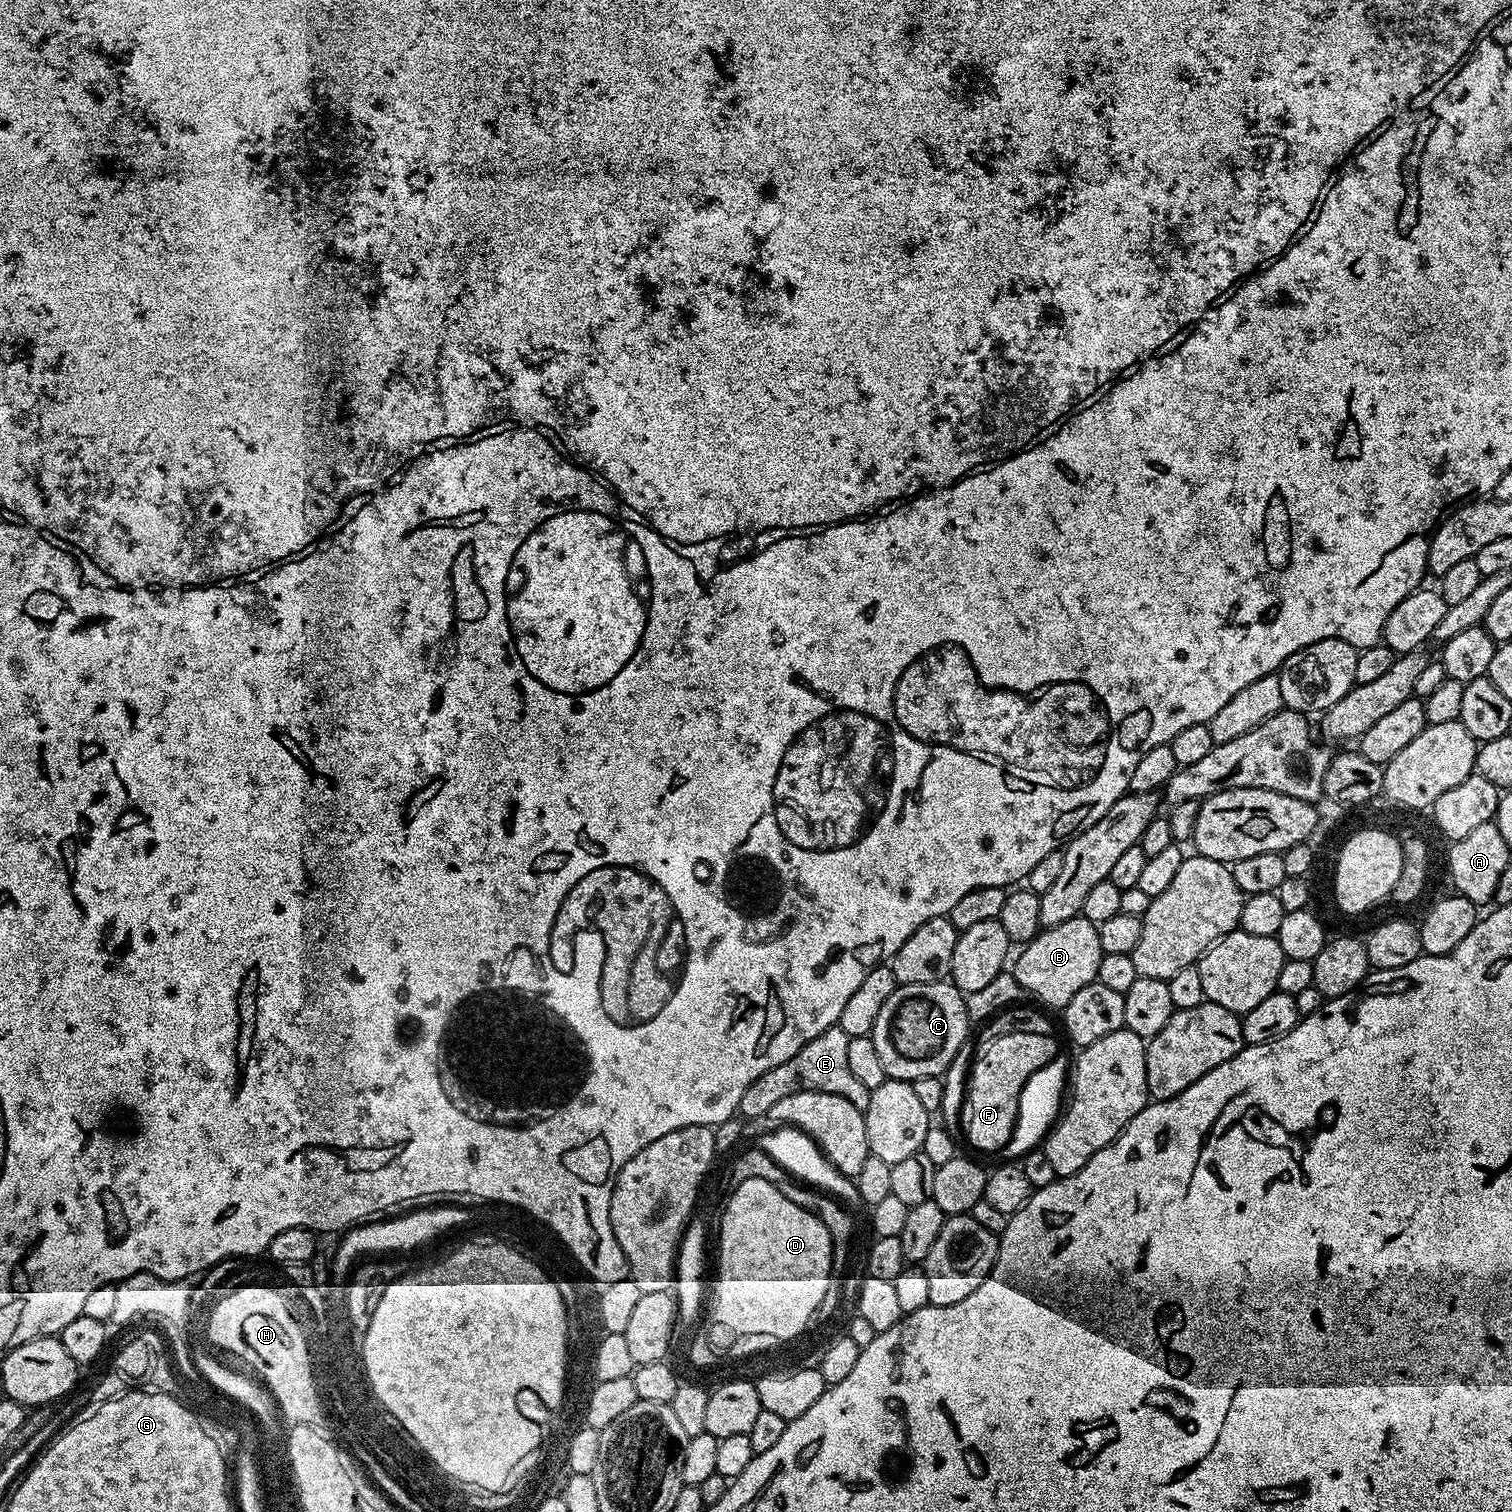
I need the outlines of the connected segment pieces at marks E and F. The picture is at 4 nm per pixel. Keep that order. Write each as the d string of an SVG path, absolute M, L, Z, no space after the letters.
M838 1026L826 1029L818 1034L818 1038L806 1042L806 1046L802 1046L802 1050L794 1054L794 1058L786 1058L782 1066L774 1066L774 1070L766 1070L766 1074L754 1078L754 1082L746 1086L746 1094L742 1094L739 1115L744 1118L761 1116L766 1114L766 1110L770 1110L770 1106L782 1102L782 1098L790 1098L790 1094L799 1092L838 1094L838 1098L846 1098L846 1102L856 1108L867 1108L872 1094L870 1089L862 1086L862 1082L858 1082L858 1077L850 1070L849 1047L846 1030Z
M1002 1034L993 1036L987 1042L984 1053L972 1064L972 1077L968 1080L968 1097L964 1100L964 1113L960 1120L964 1123L964 1136L980 1152L999 1153L1012 1137L1019 1116L1019 1096L1027 1079L1046 1066L1058 1055L1055 1035L1046 1034Z

